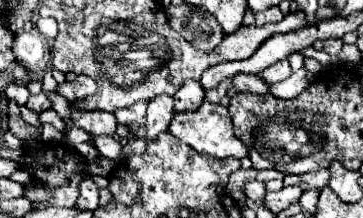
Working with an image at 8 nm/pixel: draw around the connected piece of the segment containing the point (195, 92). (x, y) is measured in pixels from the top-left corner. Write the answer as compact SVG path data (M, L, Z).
M187 80L173 96L175 110L177 112L195 112L203 104L203 96L205 96L205 90L201 88L201 84L195 80Z

